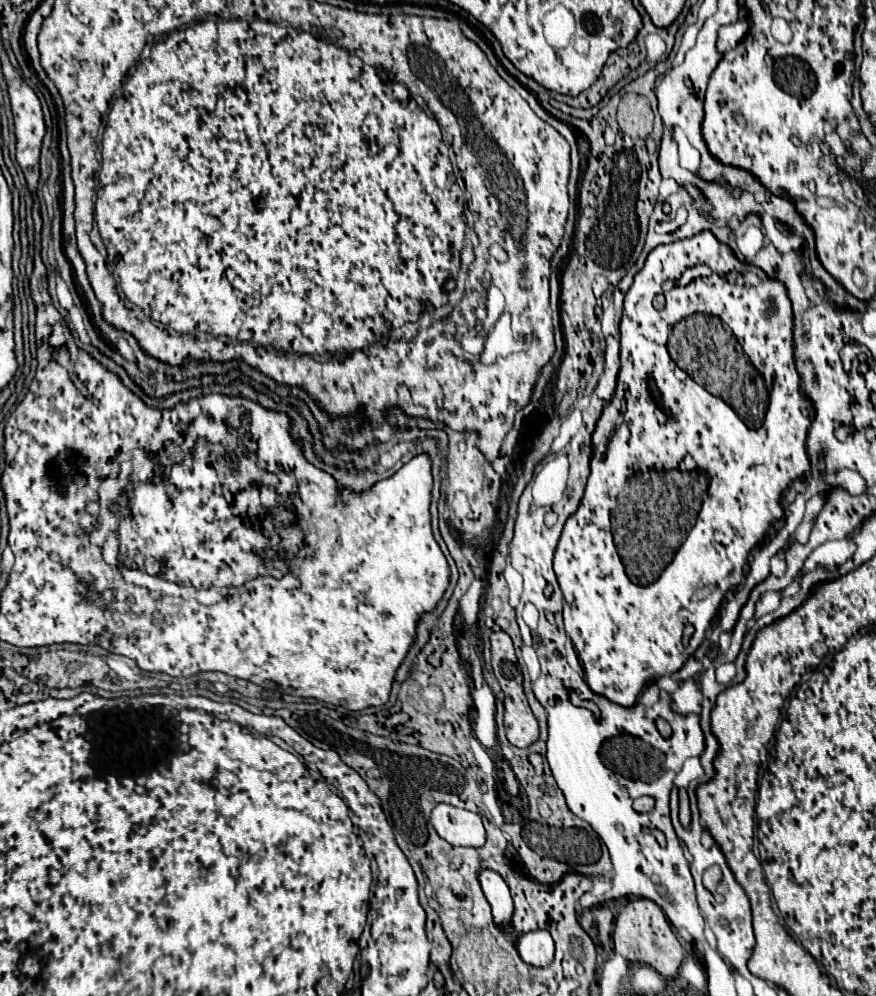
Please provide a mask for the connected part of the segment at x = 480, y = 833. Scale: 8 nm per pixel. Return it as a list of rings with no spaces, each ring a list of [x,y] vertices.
[[[438,803],[432,809],[430,821],[438,831],[438,835],[446,839],[450,845],[482,847],[486,841],[486,831],[478,813],[458,809],[454,805]]]

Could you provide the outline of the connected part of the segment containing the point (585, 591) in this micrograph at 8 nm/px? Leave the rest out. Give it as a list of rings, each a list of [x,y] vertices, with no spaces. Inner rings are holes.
[[[702,231],[690,239],[658,245],[656,249],[652,249],[646,265],[636,273],[634,283],[624,297],[624,315],[620,321],[622,367],[618,377],[622,389],[618,389],[620,397],[616,399],[626,399],[626,411],[618,409],[618,417],[622,413],[620,425],[608,421],[606,425],[600,423],[600,427],[606,429],[598,427],[594,431],[594,453],[586,493],[578,511],[566,521],[554,553],[554,571],[564,593],[564,627],[582,663],[584,679],[596,695],[606,697],[620,707],[634,707],[646,685],[658,681],[662,675],[672,675],[682,669],[686,659],[702,643],[704,633],[716,617],[726,593],[742,583],[744,565],[750,551],[766,537],[768,529],[782,519],[782,495],[794,479],[810,477],[810,457],[806,451],[810,419],[802,415],[802,405],[806,397],[800,391],[800,375],[794,365],[792,319],[792,303],[788,299],[784,283],[778,279],[770,279],[756,265],[738,261],[734,251],[728,245],[720,243],[710,231]],[[664,283],[666,307],[658,311],[652,307],[652,301],[656,293],[664,293]],[[694,313],[708,313],[720,317],[734,331],[752,365],[762,373],[770,391],[770,405],[764,423],[758,429],[750,429],[736,415],[736,411],[732,411],[732,407],[728,407],[722,399],[712,397],[704,387],[684,375],[684,371],[670,359],[666,351],[666,341],[672,327],[676,325],[676,321]],[[646,469],[702,469],[710,475],[710,487],[708,497],[698,513],[696,525],[676,553],[676,559],[668,565],[668,571],[660,575],[660,583],[652,583],[648,591],[640,591],[640,587],[632,587],[632,583],[624,579],[624,567],[620,567],[620,559],[616,559],[616,547],[610,531],[610,515],[616,507],[616,491],[624,487],[624,479],[628,479],[628,475],[632,475],[634,471]],[[688,623],[696,631],[684,647],[682,629]]]

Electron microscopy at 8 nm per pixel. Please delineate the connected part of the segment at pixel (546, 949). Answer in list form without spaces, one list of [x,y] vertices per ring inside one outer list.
[[[536,929],[518,935],[516,939],[516,949],[522,961],[534,967],[546,967],[554,959],[554,941],[548,931]]]

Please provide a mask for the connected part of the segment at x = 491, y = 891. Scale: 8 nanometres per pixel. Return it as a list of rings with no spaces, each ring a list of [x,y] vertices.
[[[482,871],[480,885],[482,885],[482,891],[484,891],[490,907],[492,907],[494,923],[498,927],[504,927],[506,923],[510,923],[512,913],[514,913],[514,903],[512,903],[512,895],[510,895],[506,881],[494,871]]]

